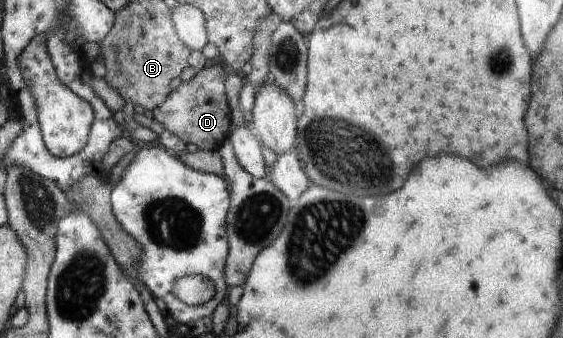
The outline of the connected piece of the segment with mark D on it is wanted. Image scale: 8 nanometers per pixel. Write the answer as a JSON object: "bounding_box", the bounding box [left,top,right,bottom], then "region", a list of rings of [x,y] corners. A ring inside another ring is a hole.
{"bounding_box":[150,59,234,150],"region":[[[220,59],[211,62],[190,81],[182,83],[176,91],[171,92],[161,107],[151,111],[150,115],[185,144],[194,144],[200,150],[218,150],[232,133],[231,113],[234,109],[225,89],[225,81],[230,70]]]}

